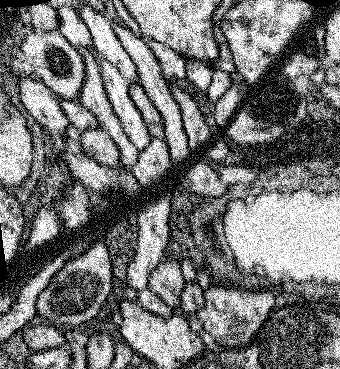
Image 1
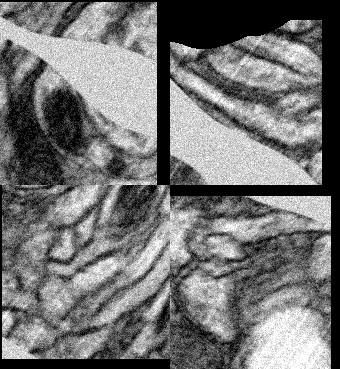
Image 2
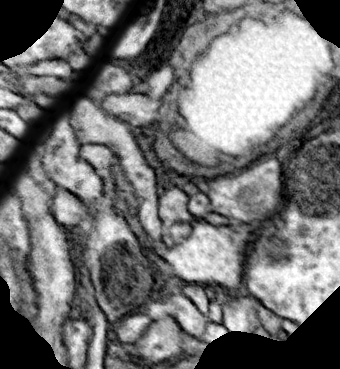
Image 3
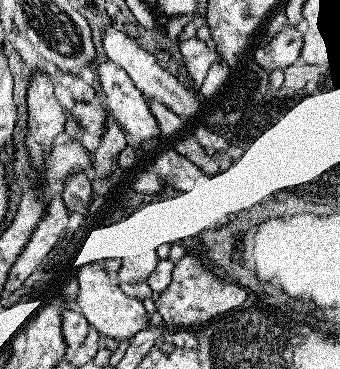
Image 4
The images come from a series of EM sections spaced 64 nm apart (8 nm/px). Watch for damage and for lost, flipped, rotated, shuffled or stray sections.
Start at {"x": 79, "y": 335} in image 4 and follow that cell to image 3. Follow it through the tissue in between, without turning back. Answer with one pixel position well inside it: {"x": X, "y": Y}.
{"x": 192, "y": 321}

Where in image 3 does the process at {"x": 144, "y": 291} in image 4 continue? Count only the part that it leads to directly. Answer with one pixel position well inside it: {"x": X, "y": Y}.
{"x": 175, "y": 235}

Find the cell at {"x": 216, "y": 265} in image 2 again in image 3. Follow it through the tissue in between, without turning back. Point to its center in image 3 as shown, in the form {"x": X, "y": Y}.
{"x": 199, "y": 206}

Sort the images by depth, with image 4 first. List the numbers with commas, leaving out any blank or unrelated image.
4, 2, 1, 3

